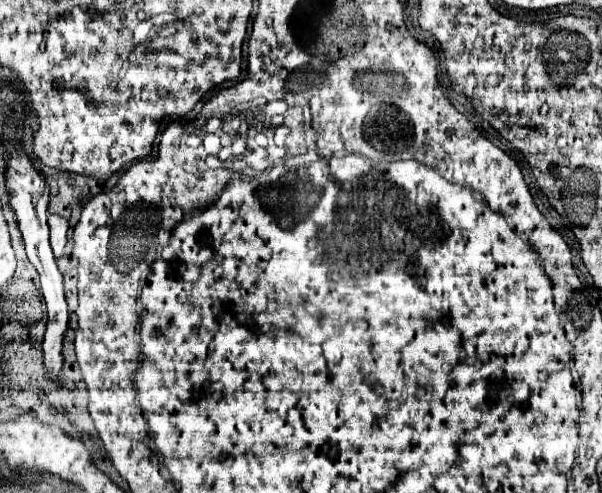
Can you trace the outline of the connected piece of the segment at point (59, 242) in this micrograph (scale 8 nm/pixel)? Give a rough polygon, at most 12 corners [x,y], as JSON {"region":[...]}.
{"region":[[50,216],[50,246],[54,256],[64,254],[68,220]]}

